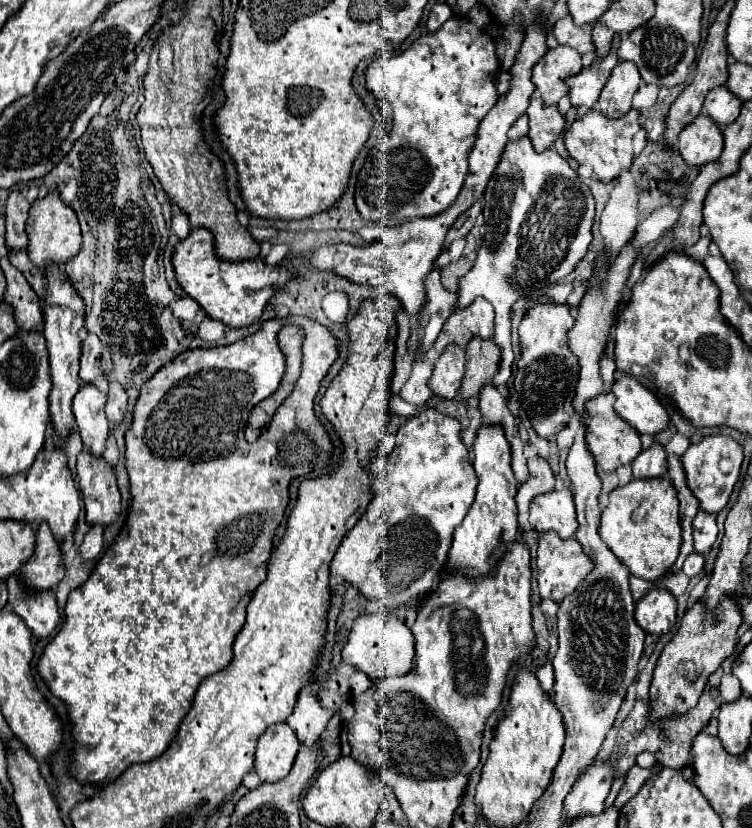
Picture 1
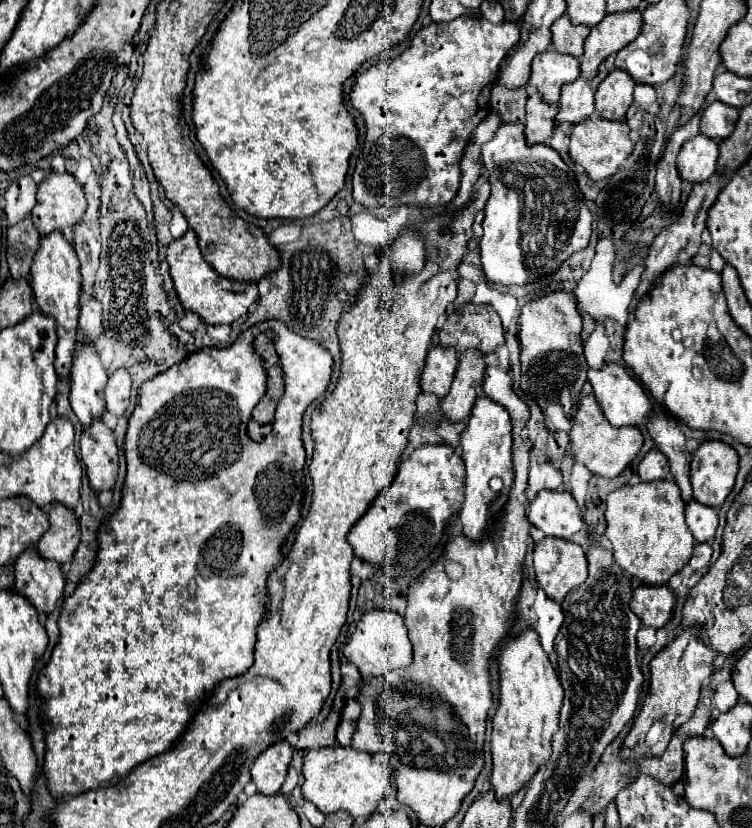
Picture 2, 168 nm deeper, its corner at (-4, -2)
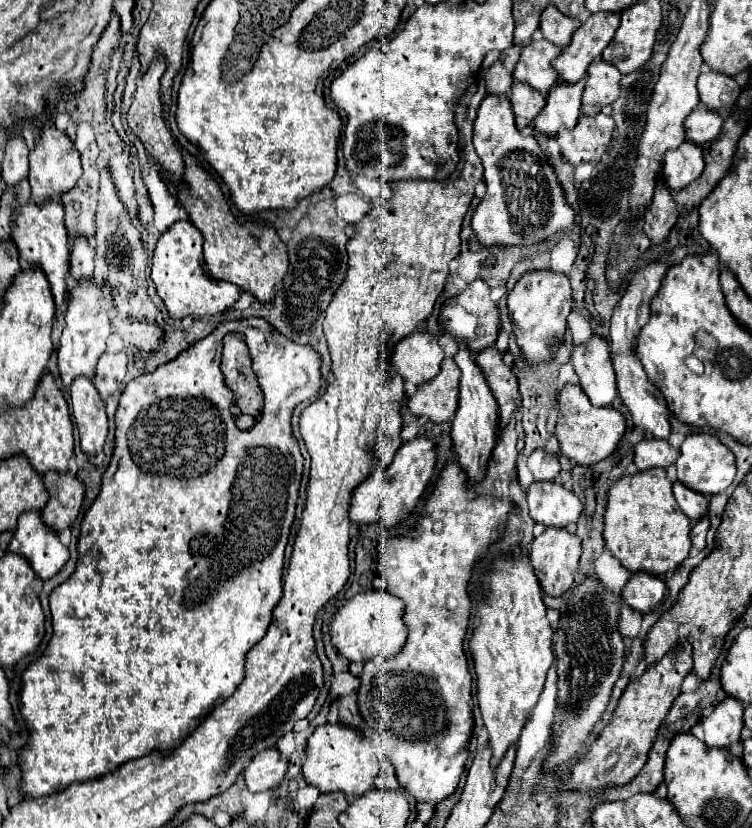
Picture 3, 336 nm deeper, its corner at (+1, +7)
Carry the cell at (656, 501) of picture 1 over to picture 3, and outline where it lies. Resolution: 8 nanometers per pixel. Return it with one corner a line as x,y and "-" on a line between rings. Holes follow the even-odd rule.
645,438
635,446
635,466
645,472
633,476
623,476
607,492
607,508
603,518
603,538
609,552
629,570
629,572
649,572
667,574
675,570
691,550
691,520
681,512
677,500
673,498
671,482
663,468
673,464
679,456
667,440

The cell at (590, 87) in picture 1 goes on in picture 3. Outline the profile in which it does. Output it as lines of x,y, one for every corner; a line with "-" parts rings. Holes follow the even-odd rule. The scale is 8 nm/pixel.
583,80
577,84
559,82
551,88
547,96
547,106
541,114
533,120
535,130
555,136
559,128
573,128
581,114
581,94
583,94

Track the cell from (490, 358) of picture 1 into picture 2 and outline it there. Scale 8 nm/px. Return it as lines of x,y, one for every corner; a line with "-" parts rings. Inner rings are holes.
466,351
458,357
458,369
450,391
440,401
440,409
450,423
464,421
476,399
476,385
484,379
484,361
478,351

